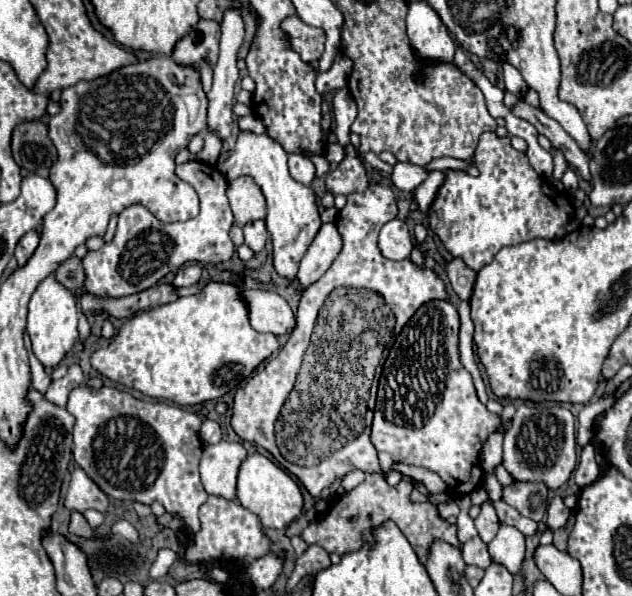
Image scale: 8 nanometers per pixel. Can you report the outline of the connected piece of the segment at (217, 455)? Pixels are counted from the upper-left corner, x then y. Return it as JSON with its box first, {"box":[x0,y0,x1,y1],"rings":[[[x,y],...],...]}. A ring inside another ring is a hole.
{"box":[201,440,247,500],"rings":[[[221,440],[213,446],[205,446],[203,458],[201,458],[201,482],[207,494],[233,500],[237,472],[245,456],[247,452],[241,442]]]}

